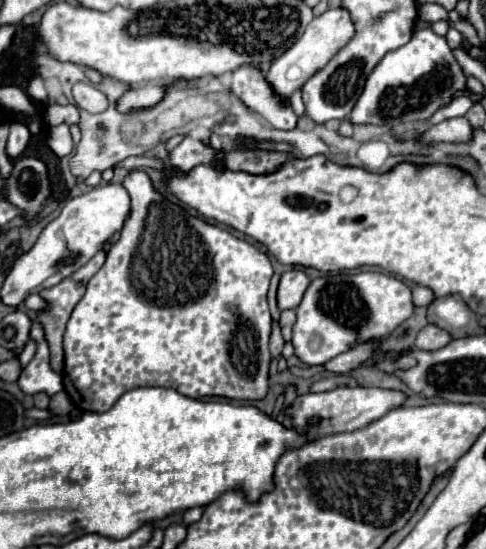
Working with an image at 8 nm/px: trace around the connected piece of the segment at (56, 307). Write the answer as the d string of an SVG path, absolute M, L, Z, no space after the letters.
M100 250L80 270L76 270L72 276L68 276L60 284L40 292L40 296L50 302L50 308L40 314L40 322L44 324L46 340L50 344L50 366L52 366L54 372L62 372L62 368L64 368L62 336L64 336L66 322L72 314L72 308L84 296L88 280L102 268L104 260L106 260L106 252Z

